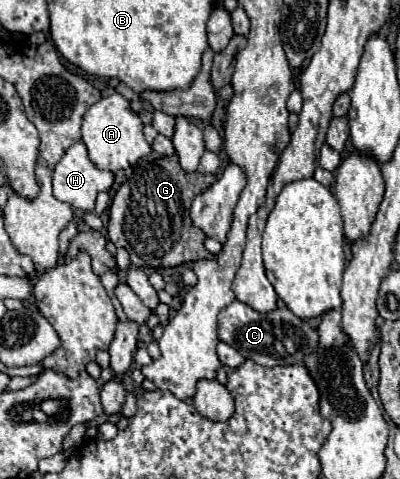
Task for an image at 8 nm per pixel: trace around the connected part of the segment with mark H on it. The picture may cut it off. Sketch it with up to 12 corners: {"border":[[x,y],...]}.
{"border":[[79,141],[53,167],[53,195],[93,211],[109,191],[111,171],[99,169]]}

